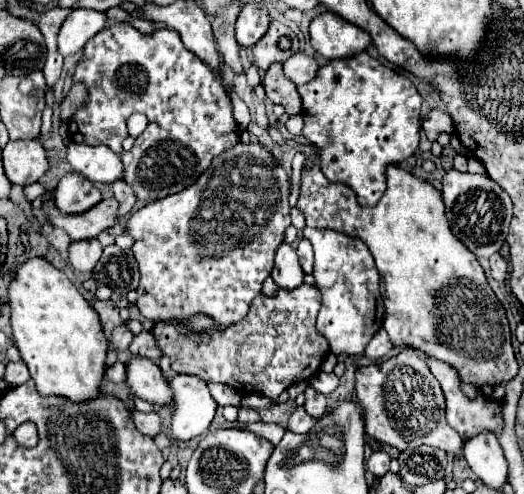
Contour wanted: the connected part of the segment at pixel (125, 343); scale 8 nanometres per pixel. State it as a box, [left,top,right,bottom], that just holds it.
[111,326,133,350]

